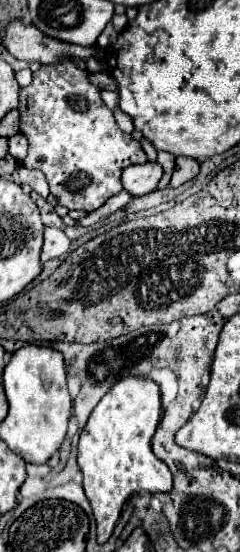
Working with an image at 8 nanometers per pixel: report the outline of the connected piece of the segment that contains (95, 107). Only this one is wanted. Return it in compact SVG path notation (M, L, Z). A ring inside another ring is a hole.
M64 58L64 60L62 60L60 64L56 64L56 66L44 66L44 64L42 64L40 70L34 72L32 84L20 90L20 106L18 106L18 110L20 110L20 132L28 138L28 154L26 154L24 160L20 160L20 164L26 166L26 168L42 170L42 172L46 174L46 178L48 178L50 194L56 196L58 204L66 206L68 210L86 210L86 212L92 212L92 210L100 208L110 196L114 196L114 194L118 194L118 192L122 190L122 182L120 182L122 170L128 168L128 166L132 166L132 164L144 164L144 162L146 162L146 154L144 154L140 142L136 142L130 134L126 134L126 132L122 132L122 130L118 128L118 124L116 124L116 120L114 120L114 114L112 114L112 112L106 108L106 104L102 102L100 88L92 86L92 84L88 82L88 72L82 70L82 68L78 68L72 60L66 60L66 58Z

